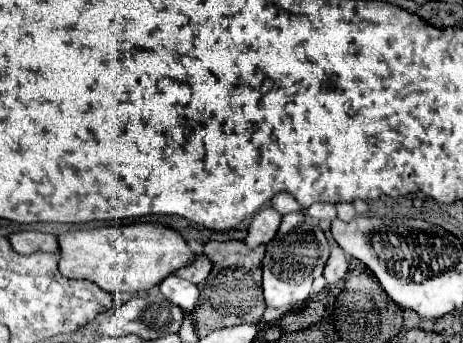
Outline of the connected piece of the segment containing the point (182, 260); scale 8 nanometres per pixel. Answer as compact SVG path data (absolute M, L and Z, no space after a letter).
M153 222L71 230L59 236L59 248L59 270L63 276L91 280L109 294L147 292L175 270L189 266L195 260L195 254L177 230Z

